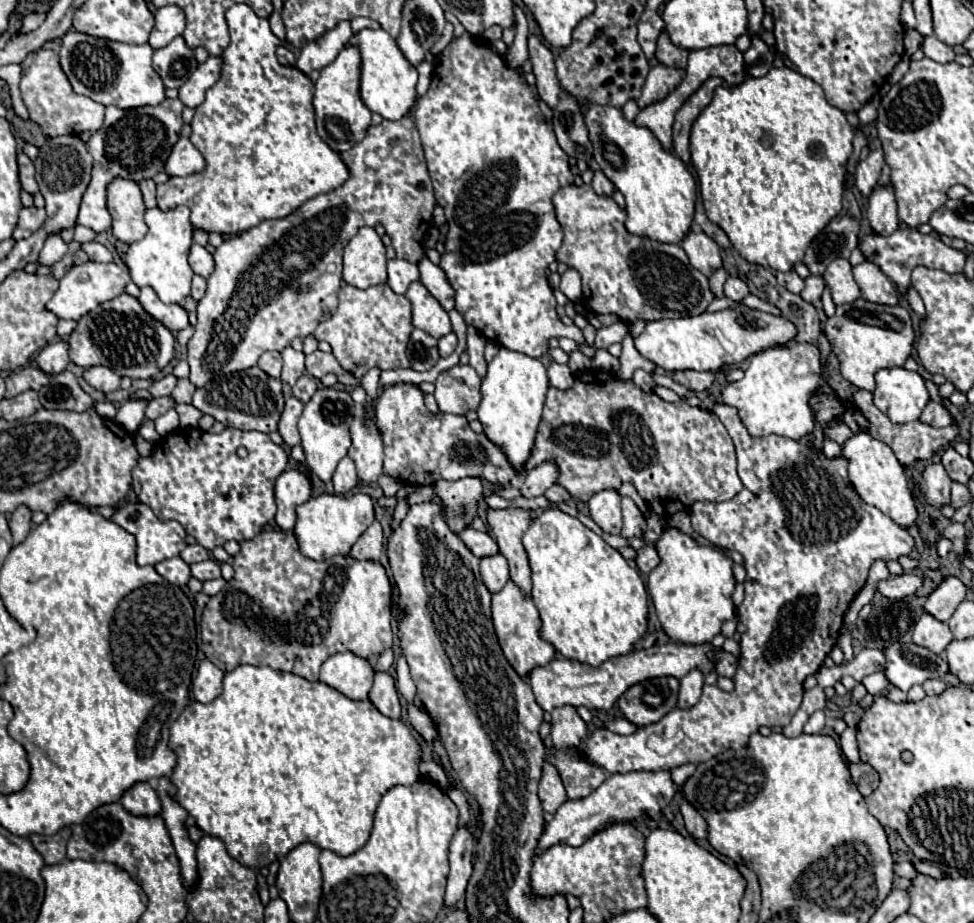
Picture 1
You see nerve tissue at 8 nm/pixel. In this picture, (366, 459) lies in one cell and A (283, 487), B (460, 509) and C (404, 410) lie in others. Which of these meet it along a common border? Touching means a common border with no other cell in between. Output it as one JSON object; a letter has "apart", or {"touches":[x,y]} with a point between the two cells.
{"A":"apart","B":"apart","C":{"touches":[383,450]}}

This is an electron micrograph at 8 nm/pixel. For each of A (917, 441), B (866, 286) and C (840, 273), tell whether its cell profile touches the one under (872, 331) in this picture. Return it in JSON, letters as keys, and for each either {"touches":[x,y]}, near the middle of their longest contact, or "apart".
{"A":{"touches":[865,389]},"B":{"touches":[878,303]},"C":{"touches":[849,302]}}

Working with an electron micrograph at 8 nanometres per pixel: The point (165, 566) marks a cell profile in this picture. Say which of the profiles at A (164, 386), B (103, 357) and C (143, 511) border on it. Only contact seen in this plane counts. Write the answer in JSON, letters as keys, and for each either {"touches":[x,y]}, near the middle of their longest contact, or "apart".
{"A":"apart","B":"apart","C":{"touches":[166,559]}}

